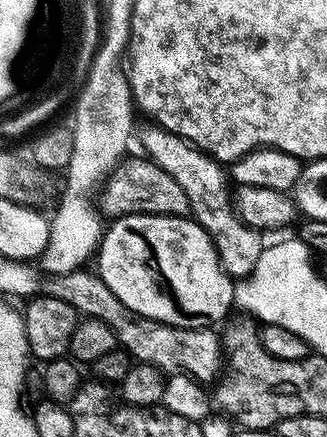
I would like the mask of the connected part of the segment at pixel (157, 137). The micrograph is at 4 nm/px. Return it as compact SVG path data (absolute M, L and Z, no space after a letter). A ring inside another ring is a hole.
M155 123L149 125L149 129L144 129L141 133L139 130L138 133L138 141L140 137L147 160L162 167L163 171L172 176L178 186L185 191L191 216L210 235L220 256L220 265L228 272L229 277L243 279L252 276L254 267L266 248L266 241L260 238L263 237L261 230L252 229L244 224L236 213L233 200L230 198L230 189L228 193L230 181L226 176L225 166L178 135L160 128Z

